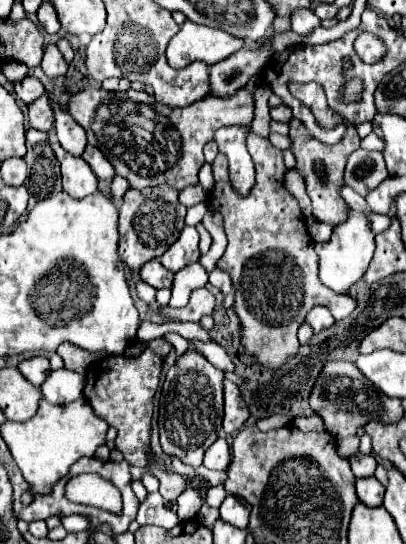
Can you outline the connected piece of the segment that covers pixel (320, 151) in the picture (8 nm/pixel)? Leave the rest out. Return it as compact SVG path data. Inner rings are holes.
M292 119L288 137L292 141L290 149L296 157L296 171L304 177L306 187L308 187L308 195L312 199L312 215L320 223L342 225L348 219L348 211L350 211L346 201L340 197L340 189L344 187L344 165L346 165L348 155L360 147L360 137L356 135L354 127L348 127L348 131L340 143L324 145L318 139L314 139L298 119Z

